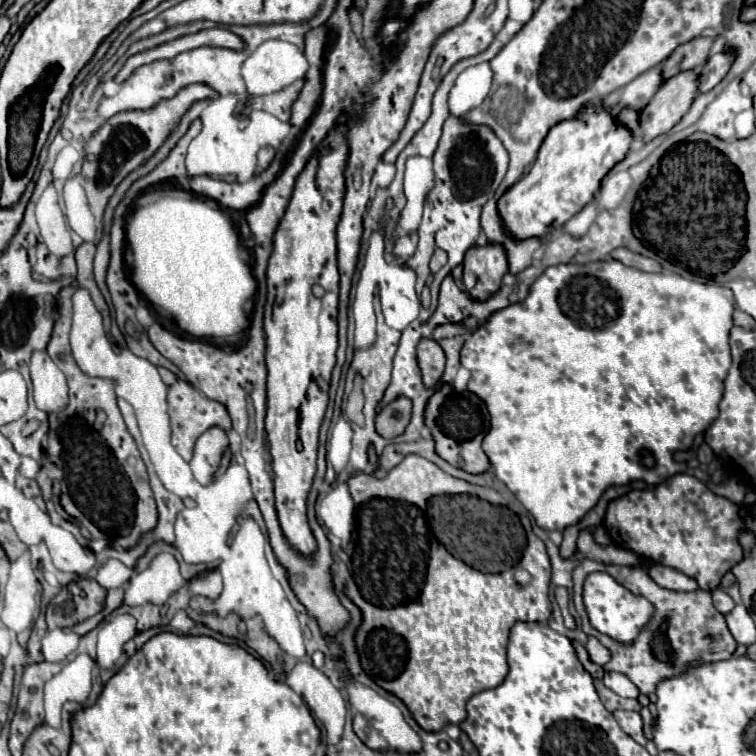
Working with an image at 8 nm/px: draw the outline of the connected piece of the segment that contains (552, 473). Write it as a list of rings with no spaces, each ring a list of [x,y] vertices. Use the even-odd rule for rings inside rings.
[[[598,260],[588,264],[558,264],[546,268],[542,276],[530,286],[530,294],[524,302],[510,304],[494,314],[464,342],[462,366],[470,370],[468,390],[474,392],[488,408],[490,430],[484,436],[482,450],[486,452],[490,466],[498,480],[522,502],[522,506],[534,516],[536,524],[544,530],[564,530],[582,520],[582,516],[596,506],[606,488],[628,484],[632,480],[644,480],[650,486],[660,484],[668,476],[686,470],[686,462],[678,462],[674,456],[678,450],[686,450],[696,434],[704,432],[718,416],[718,402],[724,392],[724,376],[730,368],[728,336],[732,330],[732,290],[718,284],[700,284],[686,280],[678,274],[648,274],[636,268],[628,268],[618,260]],[[640,450],[650,450],[656,458],[656,468],[648,470],[640,464]]]

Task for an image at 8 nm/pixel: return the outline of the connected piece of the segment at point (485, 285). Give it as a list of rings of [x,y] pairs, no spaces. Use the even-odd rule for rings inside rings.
[[[502,244],[472,246],[464,258],[466,292],[476,300],[486,300],[502,286],[502,276],[508,272],[508,256]]]

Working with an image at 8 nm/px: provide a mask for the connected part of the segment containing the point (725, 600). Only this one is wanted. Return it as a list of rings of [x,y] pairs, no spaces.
[[[714,590],[714,592],[712,592],[712,600],[714,600],[716,610],[722,612],[722,614],[728,614],[728,612],[734,608],[732,598],[730,598],[724,590]]]

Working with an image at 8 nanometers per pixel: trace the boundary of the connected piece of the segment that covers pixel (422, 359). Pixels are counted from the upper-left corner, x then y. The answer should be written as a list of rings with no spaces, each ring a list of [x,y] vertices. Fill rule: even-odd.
[[[420,340],[418,344],[418,366],[422,368],[422,382],[426,388],[434,388],[444,372],[444,350],[438,342]]]

